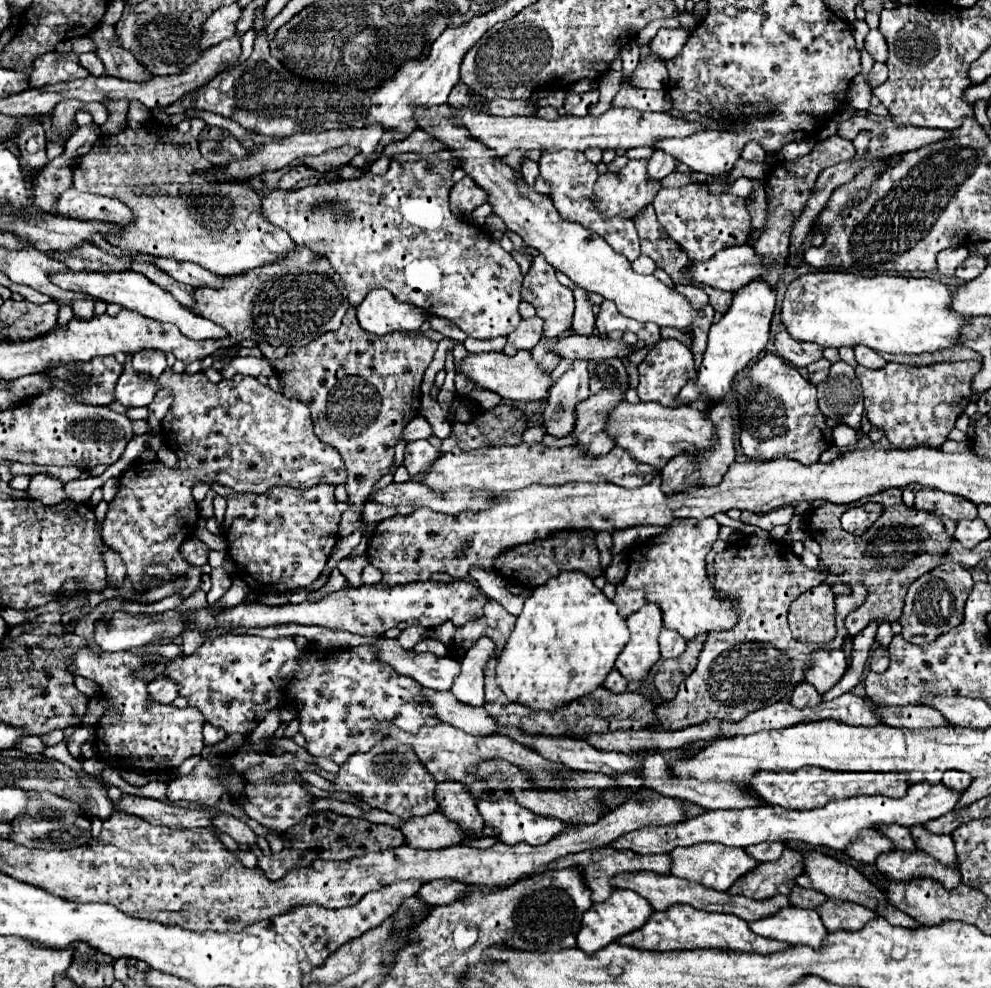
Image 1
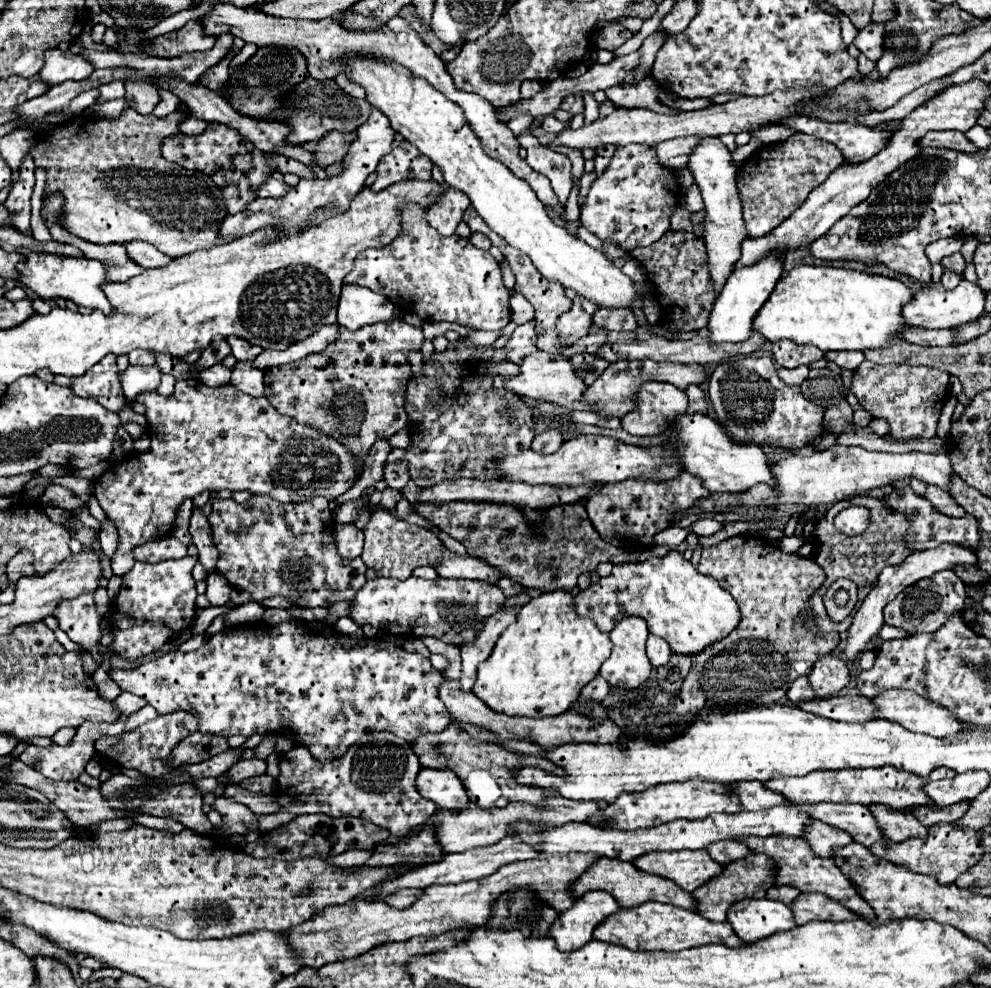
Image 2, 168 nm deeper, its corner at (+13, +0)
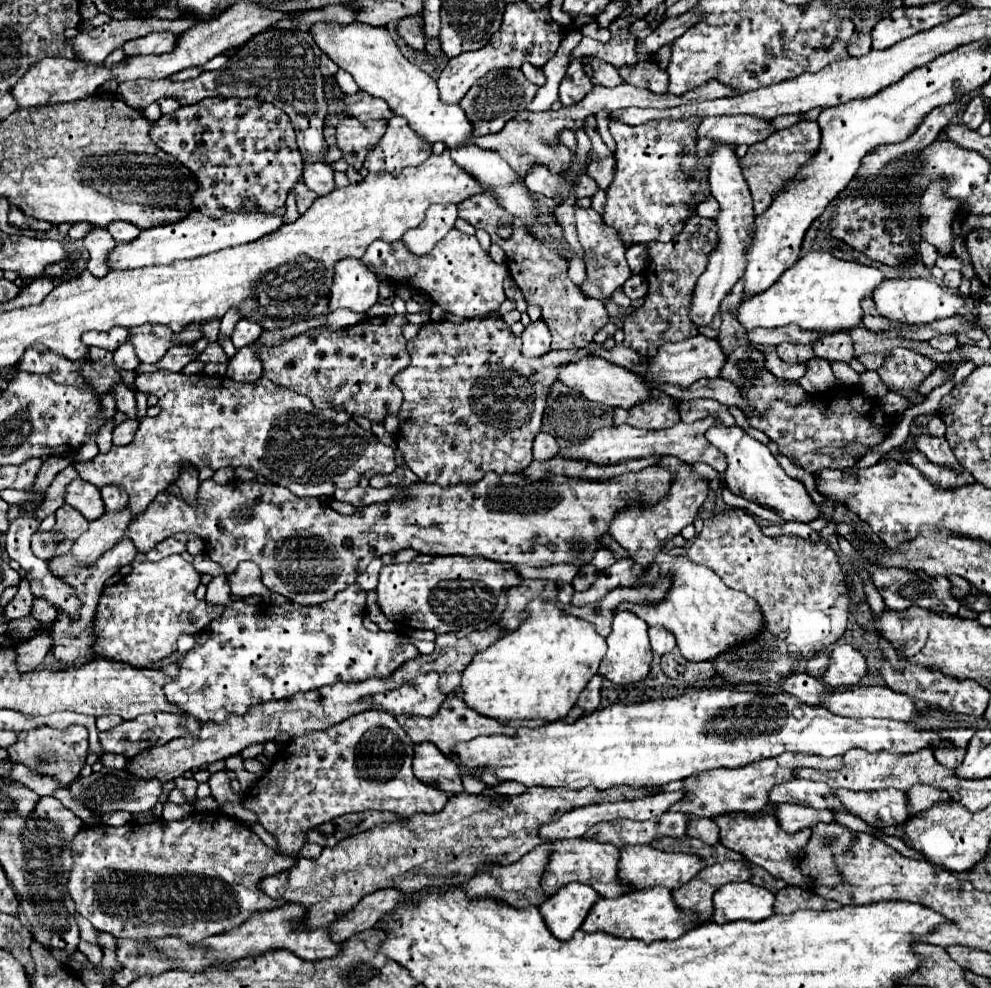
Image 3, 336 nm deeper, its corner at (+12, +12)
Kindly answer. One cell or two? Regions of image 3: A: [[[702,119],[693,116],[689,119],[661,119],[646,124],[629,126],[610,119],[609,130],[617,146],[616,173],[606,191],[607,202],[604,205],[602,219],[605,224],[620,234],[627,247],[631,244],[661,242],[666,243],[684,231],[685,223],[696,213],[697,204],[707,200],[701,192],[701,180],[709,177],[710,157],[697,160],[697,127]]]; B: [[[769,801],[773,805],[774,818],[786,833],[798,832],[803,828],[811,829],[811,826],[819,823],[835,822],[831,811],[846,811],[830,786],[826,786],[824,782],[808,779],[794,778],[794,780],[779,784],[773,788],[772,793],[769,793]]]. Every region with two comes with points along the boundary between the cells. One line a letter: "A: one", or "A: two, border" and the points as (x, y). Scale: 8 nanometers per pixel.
A: one
B: two, border (773, 805), (778, 802), (800, 803), (811, 807), (825, 808), (830, 811)

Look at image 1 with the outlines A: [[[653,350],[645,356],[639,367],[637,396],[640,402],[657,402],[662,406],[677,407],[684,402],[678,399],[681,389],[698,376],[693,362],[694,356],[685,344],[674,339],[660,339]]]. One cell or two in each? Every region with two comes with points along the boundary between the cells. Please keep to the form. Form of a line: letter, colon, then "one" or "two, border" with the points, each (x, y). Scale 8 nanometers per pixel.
A: one

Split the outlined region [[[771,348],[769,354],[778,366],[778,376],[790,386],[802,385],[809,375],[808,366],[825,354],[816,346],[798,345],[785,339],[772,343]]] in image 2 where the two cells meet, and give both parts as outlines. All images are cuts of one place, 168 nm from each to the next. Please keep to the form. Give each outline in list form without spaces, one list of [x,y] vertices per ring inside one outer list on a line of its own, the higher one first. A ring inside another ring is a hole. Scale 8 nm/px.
[[[777,340],[772,343],[771,352],[773,361],[778,367],[785,369],[797,368],[798,366],[810,366],[812,362],[823,358],[825,352],[812,345],[798,345],[791,340]]]
[[[805,365],[792,369],[778,367],[777,371],[780,380],[783,380],[783,382],[789,384],[790,386],[802,385],[809,375],[809,367]]]

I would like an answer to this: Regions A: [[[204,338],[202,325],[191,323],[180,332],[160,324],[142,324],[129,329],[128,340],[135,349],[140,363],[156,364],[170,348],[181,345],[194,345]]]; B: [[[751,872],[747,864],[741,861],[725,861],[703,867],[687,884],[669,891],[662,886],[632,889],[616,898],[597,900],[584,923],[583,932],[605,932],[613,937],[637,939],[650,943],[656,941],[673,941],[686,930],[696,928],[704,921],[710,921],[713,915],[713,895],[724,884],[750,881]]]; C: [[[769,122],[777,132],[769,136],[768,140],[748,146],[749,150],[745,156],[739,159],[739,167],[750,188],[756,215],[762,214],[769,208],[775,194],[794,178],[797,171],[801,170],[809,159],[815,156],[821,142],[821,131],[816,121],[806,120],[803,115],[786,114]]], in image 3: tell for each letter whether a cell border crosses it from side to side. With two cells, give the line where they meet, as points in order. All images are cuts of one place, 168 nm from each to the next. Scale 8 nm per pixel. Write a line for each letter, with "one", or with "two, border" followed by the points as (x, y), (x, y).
A: one
B: two, border (671, 891), (672, 900), (685, 912), (692, 913), (701, 923)
C: two, border (804, 119), (790, 126), (777, 131)

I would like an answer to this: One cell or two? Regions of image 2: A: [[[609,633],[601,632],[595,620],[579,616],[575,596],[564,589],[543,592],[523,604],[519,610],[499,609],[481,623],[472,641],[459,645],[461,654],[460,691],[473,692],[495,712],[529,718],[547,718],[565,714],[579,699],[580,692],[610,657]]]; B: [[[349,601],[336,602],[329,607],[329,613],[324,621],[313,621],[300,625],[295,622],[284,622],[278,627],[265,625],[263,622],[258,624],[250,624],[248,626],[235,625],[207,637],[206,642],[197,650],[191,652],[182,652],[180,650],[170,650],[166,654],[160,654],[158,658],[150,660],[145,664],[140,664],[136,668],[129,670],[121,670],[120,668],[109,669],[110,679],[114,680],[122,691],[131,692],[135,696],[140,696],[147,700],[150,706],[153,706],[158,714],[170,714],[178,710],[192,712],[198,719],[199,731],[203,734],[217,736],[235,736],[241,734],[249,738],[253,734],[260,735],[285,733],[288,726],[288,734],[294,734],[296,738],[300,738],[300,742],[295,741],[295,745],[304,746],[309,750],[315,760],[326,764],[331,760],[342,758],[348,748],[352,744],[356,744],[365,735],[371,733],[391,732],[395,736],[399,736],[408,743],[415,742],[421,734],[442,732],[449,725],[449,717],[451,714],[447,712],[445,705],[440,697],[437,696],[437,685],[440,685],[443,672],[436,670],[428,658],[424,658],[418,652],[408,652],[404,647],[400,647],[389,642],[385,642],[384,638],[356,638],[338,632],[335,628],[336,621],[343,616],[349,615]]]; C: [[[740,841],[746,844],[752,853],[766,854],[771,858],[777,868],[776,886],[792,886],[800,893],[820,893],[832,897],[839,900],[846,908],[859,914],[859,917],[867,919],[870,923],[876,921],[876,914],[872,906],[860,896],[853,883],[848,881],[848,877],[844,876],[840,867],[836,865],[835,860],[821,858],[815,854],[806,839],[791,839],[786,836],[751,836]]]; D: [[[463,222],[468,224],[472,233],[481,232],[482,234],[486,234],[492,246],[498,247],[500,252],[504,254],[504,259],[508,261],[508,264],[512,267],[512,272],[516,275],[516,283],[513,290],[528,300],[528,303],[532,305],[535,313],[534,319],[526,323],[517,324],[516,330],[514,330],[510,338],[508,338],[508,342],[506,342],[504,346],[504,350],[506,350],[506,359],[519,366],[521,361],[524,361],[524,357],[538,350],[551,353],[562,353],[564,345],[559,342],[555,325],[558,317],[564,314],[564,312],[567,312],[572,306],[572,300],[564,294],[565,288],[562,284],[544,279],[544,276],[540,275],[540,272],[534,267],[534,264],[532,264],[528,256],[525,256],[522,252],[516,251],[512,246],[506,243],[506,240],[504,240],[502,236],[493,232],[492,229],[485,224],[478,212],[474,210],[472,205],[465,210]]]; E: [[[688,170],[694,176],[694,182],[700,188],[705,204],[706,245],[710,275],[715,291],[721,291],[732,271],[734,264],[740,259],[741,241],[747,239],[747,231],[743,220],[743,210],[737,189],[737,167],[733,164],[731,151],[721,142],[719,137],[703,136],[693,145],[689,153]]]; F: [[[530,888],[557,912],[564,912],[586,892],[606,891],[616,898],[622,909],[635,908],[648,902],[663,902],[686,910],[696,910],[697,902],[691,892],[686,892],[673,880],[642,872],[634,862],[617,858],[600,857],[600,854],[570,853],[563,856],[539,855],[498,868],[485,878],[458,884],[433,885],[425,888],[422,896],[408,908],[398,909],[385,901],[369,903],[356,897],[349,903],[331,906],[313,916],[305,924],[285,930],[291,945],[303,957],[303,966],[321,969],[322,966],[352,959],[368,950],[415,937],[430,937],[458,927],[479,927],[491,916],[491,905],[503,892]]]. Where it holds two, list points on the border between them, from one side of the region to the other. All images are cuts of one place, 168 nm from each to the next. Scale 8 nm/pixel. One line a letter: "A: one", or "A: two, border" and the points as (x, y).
A: two, border (518, 610), (515, 619), (497, 637), (489, 656), (477, 667), (476, 679), (471, 690)
B: one
C: one
D: two, border (533, 319), (536, 335), (535, 343), (539, 349)
E: one
F: two, border (600, 857), (571, 884), (572, 892), (577, 897)

